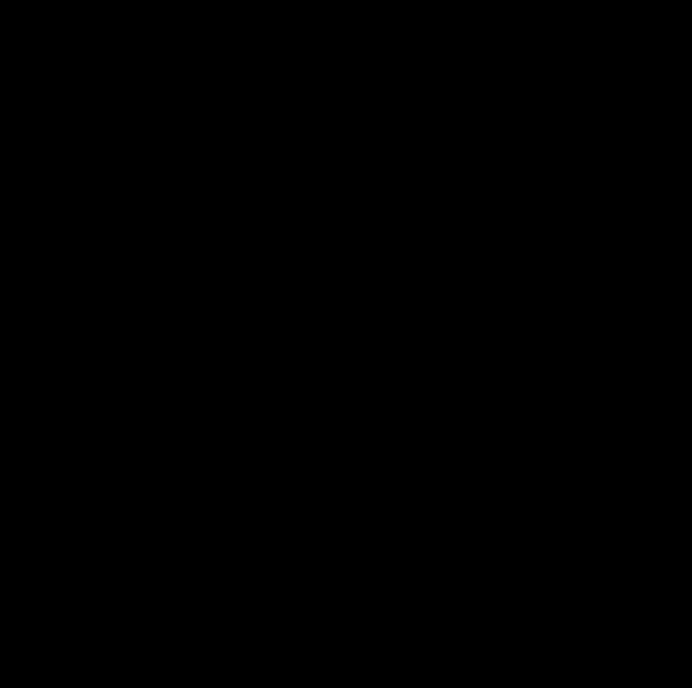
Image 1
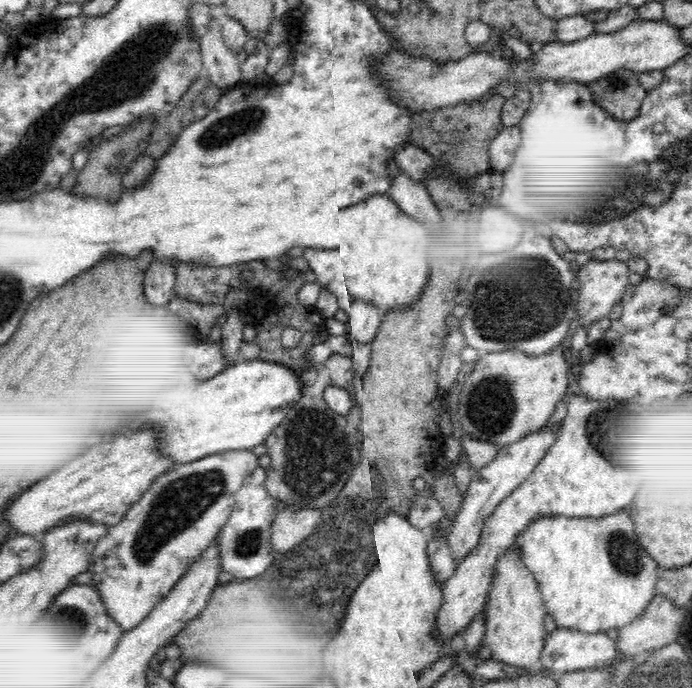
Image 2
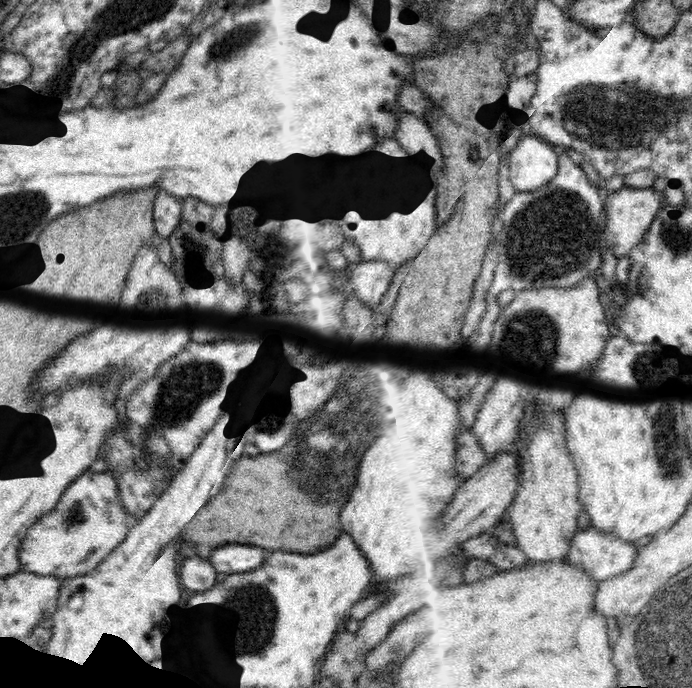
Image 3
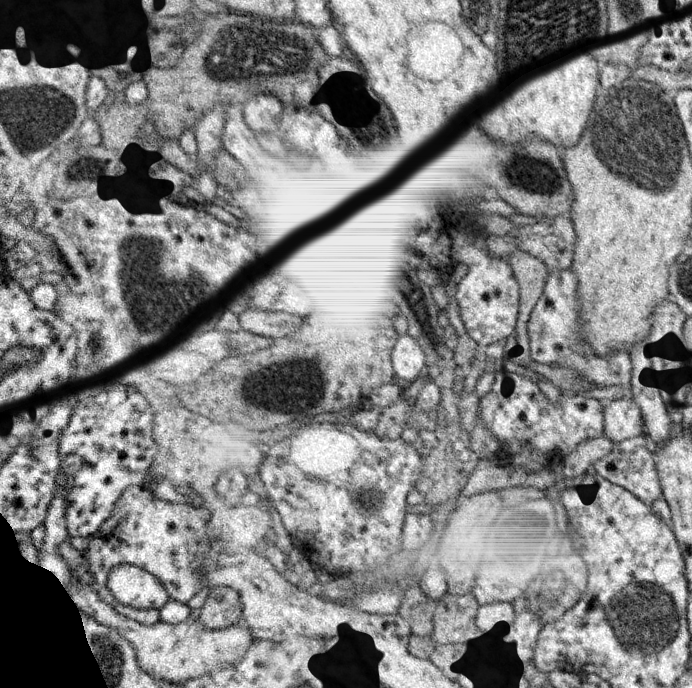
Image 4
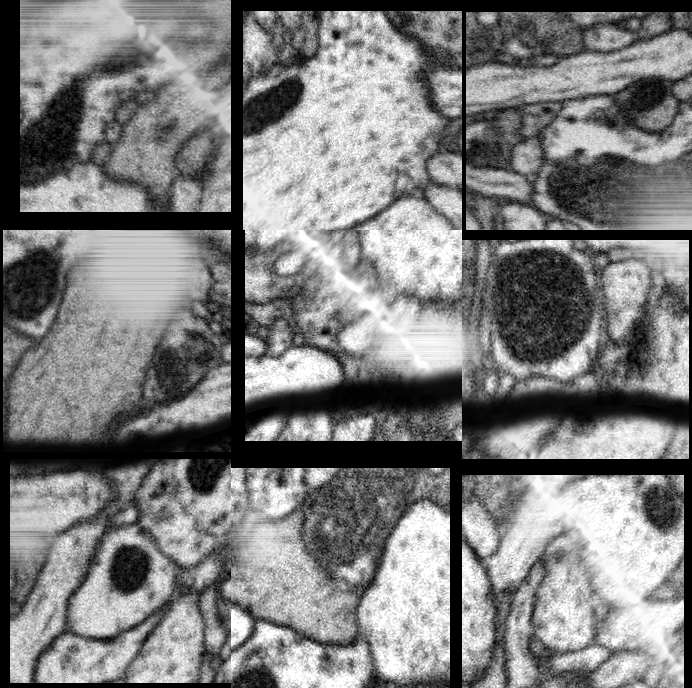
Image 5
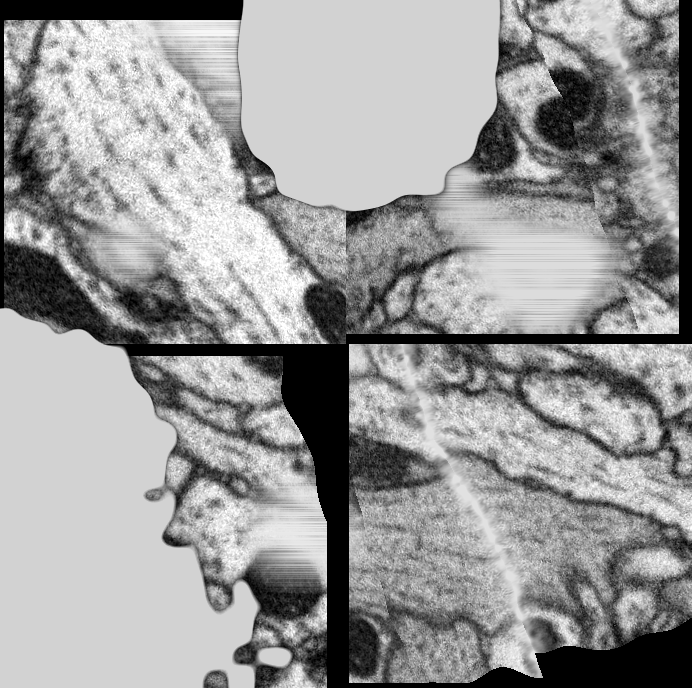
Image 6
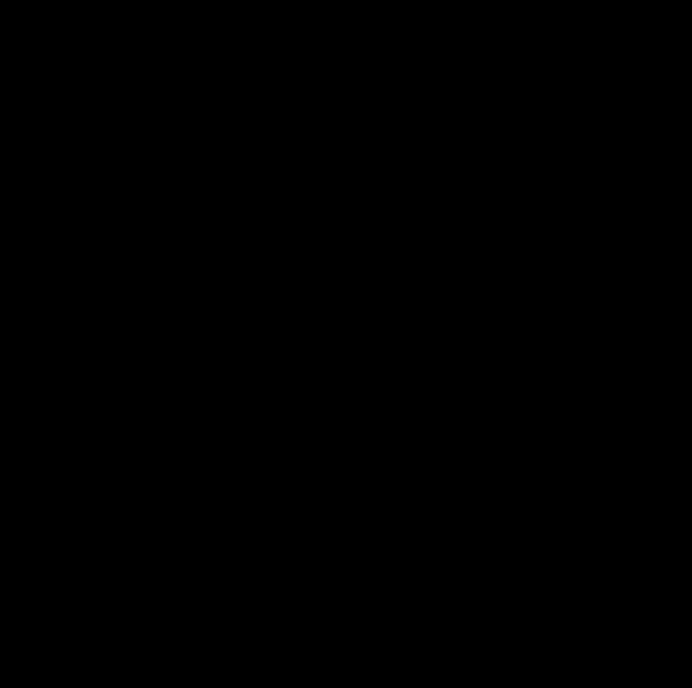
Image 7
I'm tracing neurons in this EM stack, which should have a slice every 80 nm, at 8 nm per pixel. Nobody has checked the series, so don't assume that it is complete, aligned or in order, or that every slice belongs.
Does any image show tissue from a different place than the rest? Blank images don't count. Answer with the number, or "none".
4

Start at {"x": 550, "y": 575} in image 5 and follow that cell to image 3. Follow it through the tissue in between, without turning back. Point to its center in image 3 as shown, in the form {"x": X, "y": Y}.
{"x": 545, "y": 519}

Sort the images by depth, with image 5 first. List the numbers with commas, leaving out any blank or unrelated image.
5, 2, 3, 6

